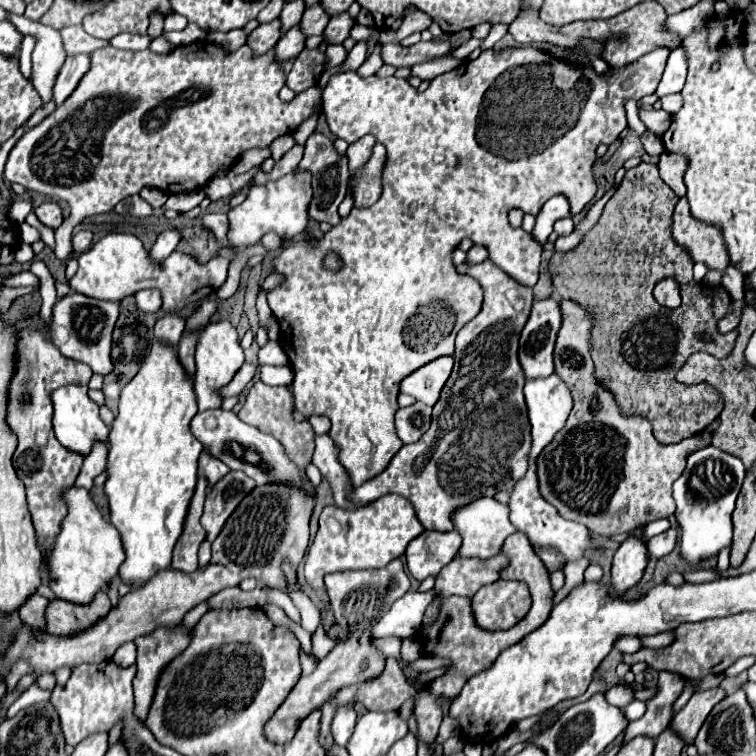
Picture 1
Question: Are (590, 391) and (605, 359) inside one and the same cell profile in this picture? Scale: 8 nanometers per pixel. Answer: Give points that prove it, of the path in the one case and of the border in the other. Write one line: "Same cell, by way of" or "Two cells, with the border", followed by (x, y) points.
Two cells, with the border (590, 337), (590, 355), (593, 361), (594, 377), (605, 390), (609, 391), (609, 394), (612, 394), (616, 403)

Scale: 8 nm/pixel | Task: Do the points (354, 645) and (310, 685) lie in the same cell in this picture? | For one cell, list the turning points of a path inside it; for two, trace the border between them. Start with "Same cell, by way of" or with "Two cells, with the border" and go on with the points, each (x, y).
Same cell, by way of (333, 664)

